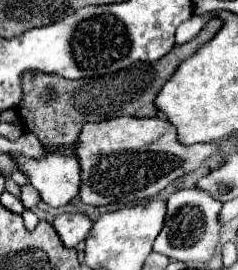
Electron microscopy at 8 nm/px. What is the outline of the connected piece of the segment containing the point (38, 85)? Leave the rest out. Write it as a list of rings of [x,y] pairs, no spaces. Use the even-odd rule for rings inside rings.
[[[214,17],[210,19],[202,31],[198,33],[200,43],[184,43],[176,45],[168,55],[164,55],[158,61],[152,63],[134,63],[128,69],[120,69],[118,73],[104,75],[104,77],[94,77],[94,79],[78,79],[70,81],[60,75],[48,75],[48,73],[36,73],[36,71],[26,71],[22,73],[22,101],[18,105],[18,115],[24,121],[26,131],[34,133],[44,145],[50,147],[60,147],[60,145],[70,145],[76,143],[82,127],[86,123],[100,123],[112,117],[156,117],[158,109],[154,99],[158,97],[158,91],[162,85],[176,73],[178,65],[188,59],[190,55],[196,53],[198,47],[202,47],[206,41],[210,41],[218,31],[222,29],[222,19]],[[52,87],[56,91],[56,99],[46,103],[44,91]]]

